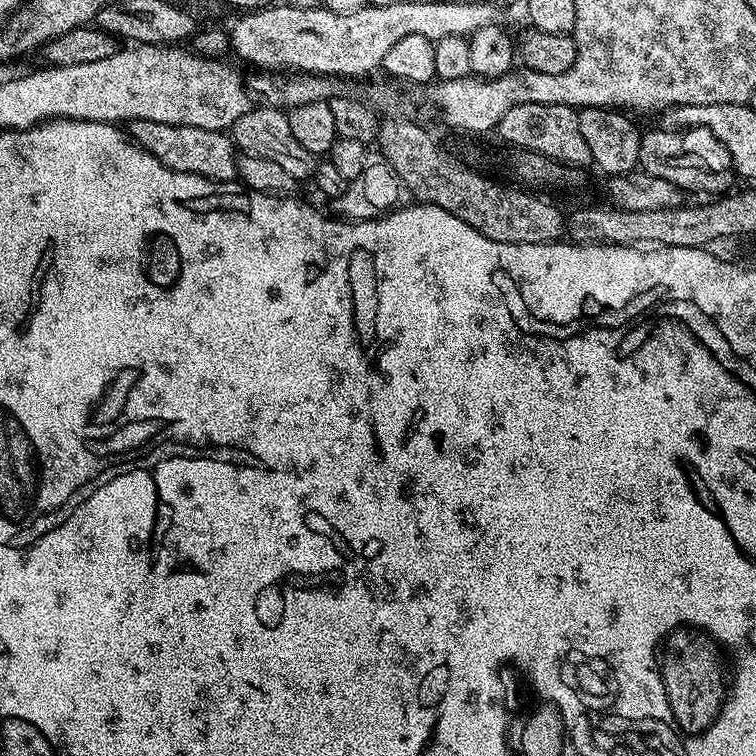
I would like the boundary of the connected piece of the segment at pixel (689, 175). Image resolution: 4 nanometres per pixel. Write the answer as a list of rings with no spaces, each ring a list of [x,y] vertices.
[[[657,126],[653,132],[645,131],[640,138],[638,158],[639,171],[654,178],[666,178],[666,182],[678,185],[681,190],[688,191],[689,188],[692,192],[720,194],[733,187],[731,184],[734,172],[730,150],[726,150],[726,146],[722,146],[722,142],[705,128],[669,130]]]

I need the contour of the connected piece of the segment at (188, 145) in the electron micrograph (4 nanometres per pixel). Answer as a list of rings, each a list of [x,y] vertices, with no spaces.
[[[134,120],[127,125],[126,132],[141,148],[145,148],[151,156],[158,158],[158,162],[162,162],[164,167],[170,170],[185,172],[186,174],[198,174],[202,178],[223,180],[225,182],[232,182],[237,179],[236,157],[238,155],[238,149],[232,143],[231,135],[227,131],[198,130],[198,126],[170,126],[164,122]]]

